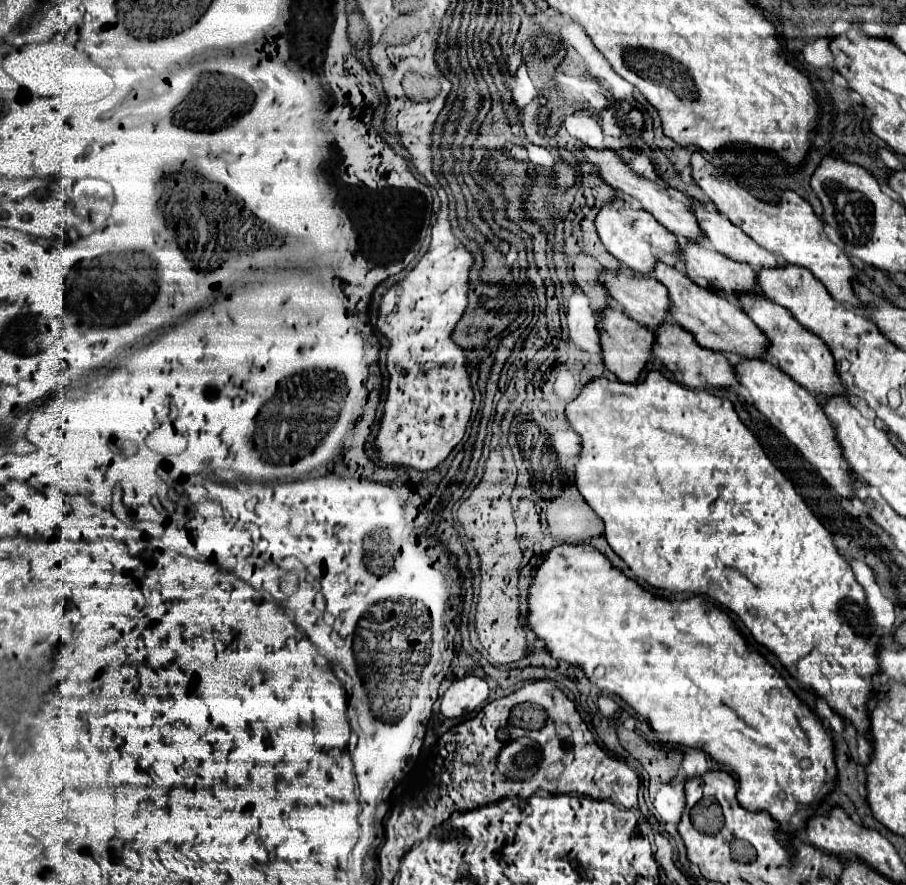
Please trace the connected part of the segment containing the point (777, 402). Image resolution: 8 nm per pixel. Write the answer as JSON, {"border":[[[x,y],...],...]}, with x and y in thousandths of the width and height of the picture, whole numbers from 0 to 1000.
{"border":[[[816,405],[809,418],[816,429],[816,436],[820,436],[827,450],[831,452],[831,459],[842,470],[847,470],[847,475],[862,490],[866,490],[866,495],[873,502],[882,506],[889,520],[902,529],[902,533],[922,551],[922,556],[928,560],[944,560],[942,542],[939,542],[939,527],[933,522],[926,508],[926,499],[922,497],[922,486],[917,477],[911,472],[904,452],[889,436],[880,434],[871,423],[862,423],[862,418],[847,407]]]}

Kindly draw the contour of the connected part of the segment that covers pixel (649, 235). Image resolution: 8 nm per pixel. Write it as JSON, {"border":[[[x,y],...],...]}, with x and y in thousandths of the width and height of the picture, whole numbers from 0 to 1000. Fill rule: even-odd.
{"border":[[[674,226],[663,233],[661,242],[657,244],[657,258],[668,276],[668,280],[690,301],[694,301],[699,307],[714,310],[721,305],[723,296],[743,298],[745,303],[752,303],[752,298],[743,292],[747,289],[747,269],[741,264],[734,255],[730,255],[714,237],[699,235],[690,226]]]}

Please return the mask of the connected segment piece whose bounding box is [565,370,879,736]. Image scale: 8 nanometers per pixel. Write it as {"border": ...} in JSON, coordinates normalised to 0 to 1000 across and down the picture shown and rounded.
{"border":[[[719,418],[712,429],[703,432],[701,445],[674,445],[670,438],[672,429],[661,425],[650,429],[639,447],[626,456],[624,470],[628,475],[628,481],[641,493],[641,511],[639,520],[635,524],[635,549],[646,563],[646,567],[657,576],[657,581],[668,592],[668,608],[677,624],[696,642],[696,646],[712,655],[721,664],[741,667],[741,669],[767,669],[767,671],[780,671],[794,678],[800,687],[809,689],[820,705],[827,710],[831,721],[847,730],[862,750],[873,759],[880,771],[900,784],[908,786],[915,798],[930,811],[939,814],[944,823],[957,832],[959,827],[959,814],[957,814],[957,800],[955,793],[959,784],[964,784],[961,777],[961,762],[968,759],[968,734],[970,734],[970,721],[964,721],[966,707],[959,694],[959,687],[955,682],[955,669],[950,660],[944,655],[937,637],[926,628],[924,619],[919,617],[917,603],[911,599],[911,594],[900,585],[900,581],[891,574],[886,563],[877,556],[875,547],[851,524],[847,513],[842,511],[836,495],[827,488],[827,484],[816,475],[809,456],[802,450],[791,450],[787,445],[780,445],[776,441],[765,441],[758,436],[752,436],[738,427],[734,427],[727,418]]]}

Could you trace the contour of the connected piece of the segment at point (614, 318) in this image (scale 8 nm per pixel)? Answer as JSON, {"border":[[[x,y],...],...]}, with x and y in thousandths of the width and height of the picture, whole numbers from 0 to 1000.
{"border":[[[668,348],[661,353],[661,386],[663,386],[663,402],[666,411],[672,420],[677,420],[685,432],[701,432],[705,427],[705,420],[710,418],[712,409],[719,405],[719,389],[721,389],[721,375],[712,371],[710,366],[701,364],[692,355],[679,348]]]}

